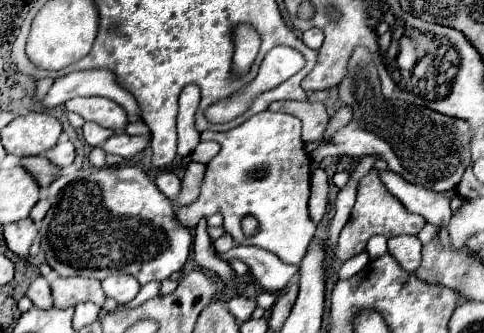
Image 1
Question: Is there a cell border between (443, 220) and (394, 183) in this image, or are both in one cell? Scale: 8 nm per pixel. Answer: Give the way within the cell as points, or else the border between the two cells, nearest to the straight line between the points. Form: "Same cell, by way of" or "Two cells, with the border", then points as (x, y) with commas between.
Same cell, by way of (446, 216), (426, 210)

